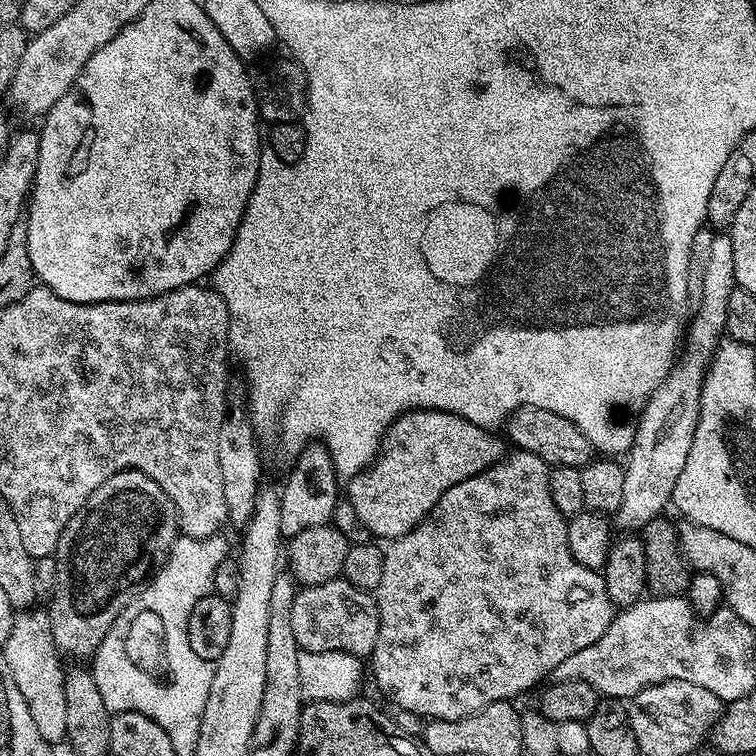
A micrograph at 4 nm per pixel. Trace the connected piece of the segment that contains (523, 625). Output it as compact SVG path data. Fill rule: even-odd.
M523 450L509 451L503 460L484 469L474 478L466 478L466 482L450 486L450 490L442 494L434 510L430 510L420 525L410 530L410 534L399 536L387 545L382 582L374 593L380 625L378 642L370 657L370 676L376 679L381 694L390 703L397 704L402 711L413 712L416 715L413 717L428 720L461 720L499 700L515 701L519 692L534 687L539 680L547 681L552 671L565 658L570 658L570 654L578 654L578 650L590 646L590 642L598 642L598 638L606 634L614 615L610 594L606 594L606 582L600 572L582 566L582 562L574 562L574 554L570 554L570 546L566 542L567 519L558 510L558 506L554 506L554 498L550 498L549 471L549 464L542 462L538 454Z

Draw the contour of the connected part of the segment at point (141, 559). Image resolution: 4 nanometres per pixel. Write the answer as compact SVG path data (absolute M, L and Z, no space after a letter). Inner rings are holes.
M135 470L106 478L106 482L86 498L78 514L66 522L66 530L62 530L62 538L58 538L54 553L56 589L52 592L52 601L46 605L56 649L65 657L95 656L118 614L140 595L141 588L166 562L179 532L180 520L176 517L174 502L170 502L166 490L162 490L158 482Z

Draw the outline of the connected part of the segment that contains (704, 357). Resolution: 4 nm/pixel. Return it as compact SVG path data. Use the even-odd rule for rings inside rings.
M713 235L706 267L702 277L702 302L695 305L686 330L682 351L673 364L670 374L654 390L643 411L636 420L636 434L632 448L626 453L622 504L614 513L617 529L632 534L642 530L646 522L661 515L669 507L672 491L686 466L690 446L694 442L694 430L700 425L702 386L716 349L725 339L726 309L730 294L736 288L734 278L734 242L731 235ZM620 527L620 528L619 528Z

